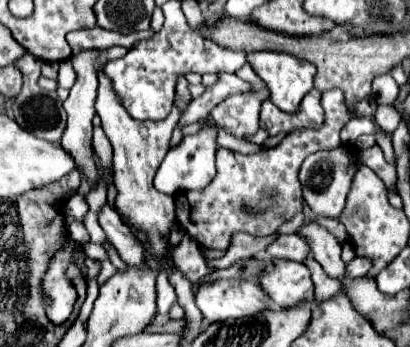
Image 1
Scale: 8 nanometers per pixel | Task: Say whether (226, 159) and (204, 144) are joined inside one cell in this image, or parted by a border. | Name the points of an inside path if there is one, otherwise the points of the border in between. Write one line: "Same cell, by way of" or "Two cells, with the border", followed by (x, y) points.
Two cells, with the border (174, 195), (180, 193), (180, 191), (201, 191), (212, 183), (216, 176), (216, 151), (218, 147)

